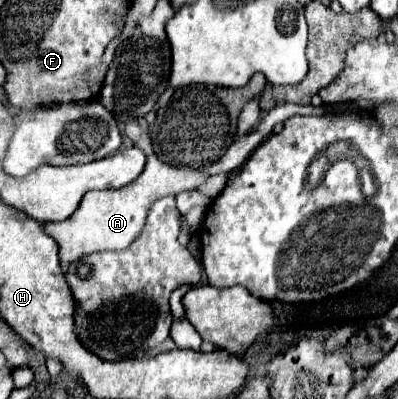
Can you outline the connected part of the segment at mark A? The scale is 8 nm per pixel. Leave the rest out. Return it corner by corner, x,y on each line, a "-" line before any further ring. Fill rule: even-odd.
153,153
147,157
145,171
123,189
109,191
89,191
79,203
73,217
59,223
45,223
43,229
53,237
59,245
59,261
63,265
73,263
75,259
97,253
97,251
117,251
129,247
135,237
143,231
147,213
151,205
167,195
179,195
181,191
193,191
207,181
207,173
203,169
179,169
161,163

